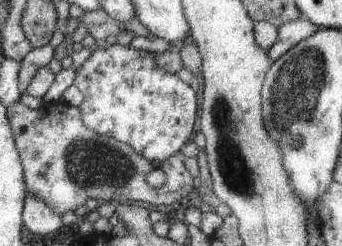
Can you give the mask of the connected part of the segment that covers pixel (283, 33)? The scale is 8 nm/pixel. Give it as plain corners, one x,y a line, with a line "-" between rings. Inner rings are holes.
307,18
282,24
277,28
277,44
268,51
268,54
275,62
291,48
294,48
301,41
310,38
320,29

